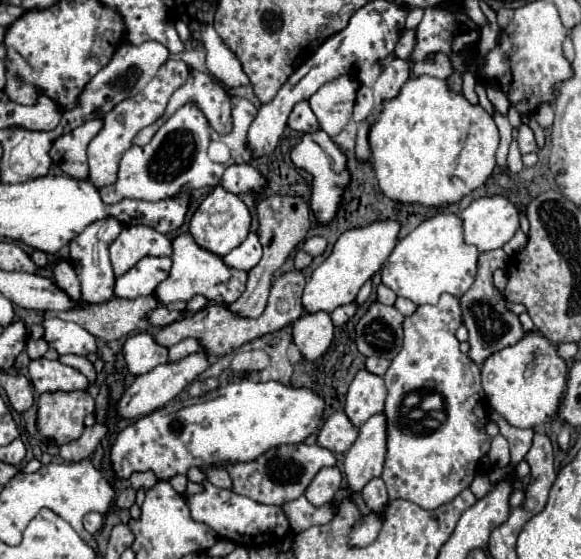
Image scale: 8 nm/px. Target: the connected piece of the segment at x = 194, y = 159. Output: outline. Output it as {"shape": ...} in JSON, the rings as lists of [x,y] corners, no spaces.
{"shape":[[[185,103],[177,109],[155,133],[151,143],[145,147],[133,145],[125,151],[119,163],[119,175],[113,185],[101,187],[101,199],[105,203],[119,203],[121,199],[143,199],[143,201],[161,201],[181,193],[189,183],[197,187],[215,187],[225,173],[225,165],[213,163],[207,157],[207,147],[213,139],[219,139],[219,133],[209,125],[205,115],[195,103]]]}

